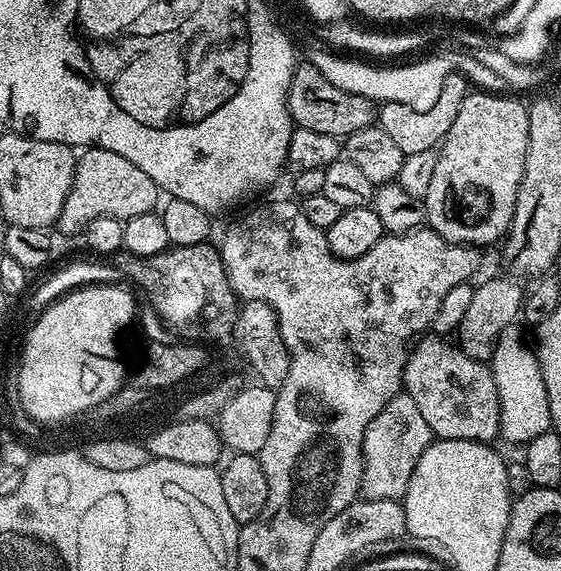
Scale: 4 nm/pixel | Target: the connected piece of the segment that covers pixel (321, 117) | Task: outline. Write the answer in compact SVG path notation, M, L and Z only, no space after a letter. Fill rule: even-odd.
M300 61L290 77L288 112L296 127L347 137L358 133L358 129L366 129L377 122L378 103L370 97L338 89L314 64Z

